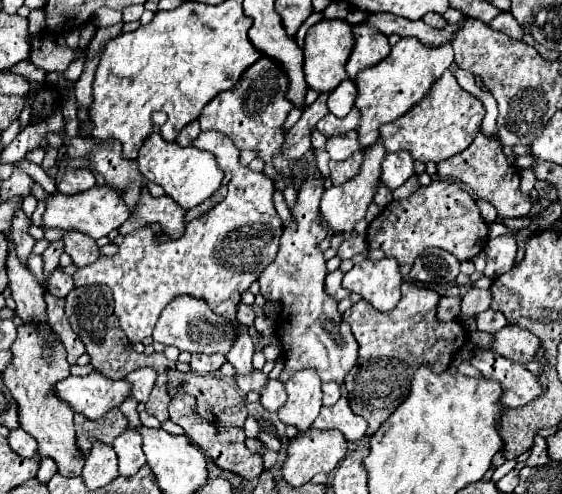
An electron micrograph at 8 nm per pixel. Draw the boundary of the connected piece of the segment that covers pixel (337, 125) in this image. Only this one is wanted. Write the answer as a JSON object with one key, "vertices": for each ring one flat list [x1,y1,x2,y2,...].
{"vertices":[[353,108,345,118,335,118,333,114,327,114,319,124,317,130,321,134,325,134,327,138,339,136,339,134,347,134,351,130,355,130,355,126,359,124,359,110]]}

